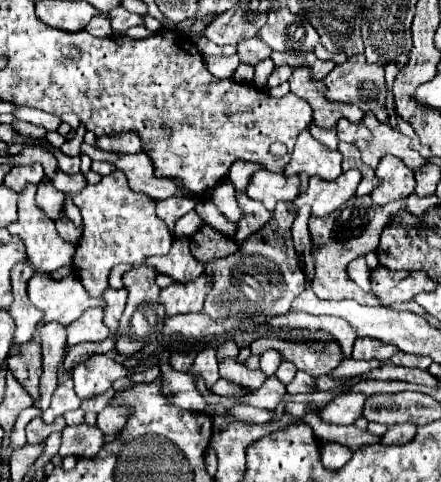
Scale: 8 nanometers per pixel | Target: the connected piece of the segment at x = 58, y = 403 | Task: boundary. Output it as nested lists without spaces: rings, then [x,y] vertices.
[[[71,378],[62,380],[52,394],[52,404],[48,410],[42,412],[44,422],[54,422],[56,416],[63,416],[66,410],[77,410],[80,408],[82,401],[74,390],[74,383]]]

